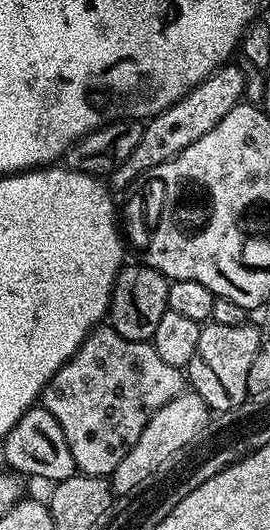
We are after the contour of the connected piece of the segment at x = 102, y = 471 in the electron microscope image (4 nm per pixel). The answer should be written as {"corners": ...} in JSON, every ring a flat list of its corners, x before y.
{"corners":[[102,325,87,335,86,340,82,342,77,353,68,360,63,367,54,374,54,378,46,384,41,396,41,406,48,408,52,413,52,417,56,417,56,421,60,425,60,429,64,429,64,437,70,446,70,452,74,458,74,466,83,476,86,477,106,477,116,469,116,465,120,465,120,461,124,461,124,457,132,449,132,445,136,445,136,441,140,441,140,433,144,433,144,429,148,425,148,421,158,410,164,405,168,405,168,401,172,401,176,396,181,395,184,390,182,384,183,372,179,368,167,365,160,358,160,353,156,353,153,342,142,342,140,340,126,340,118,331,110,325]]}

